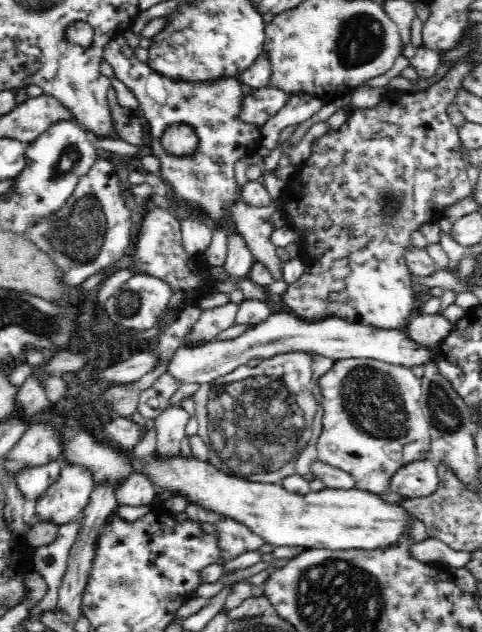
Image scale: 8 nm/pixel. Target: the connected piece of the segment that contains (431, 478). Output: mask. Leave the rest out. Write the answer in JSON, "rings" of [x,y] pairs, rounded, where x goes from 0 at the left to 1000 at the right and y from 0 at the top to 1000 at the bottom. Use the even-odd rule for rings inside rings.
{"rings":[[[892,726],[849,731],[813,753],[809,772],[822,782],[855,786],[892,785],[909,775],[909,736]]]}

